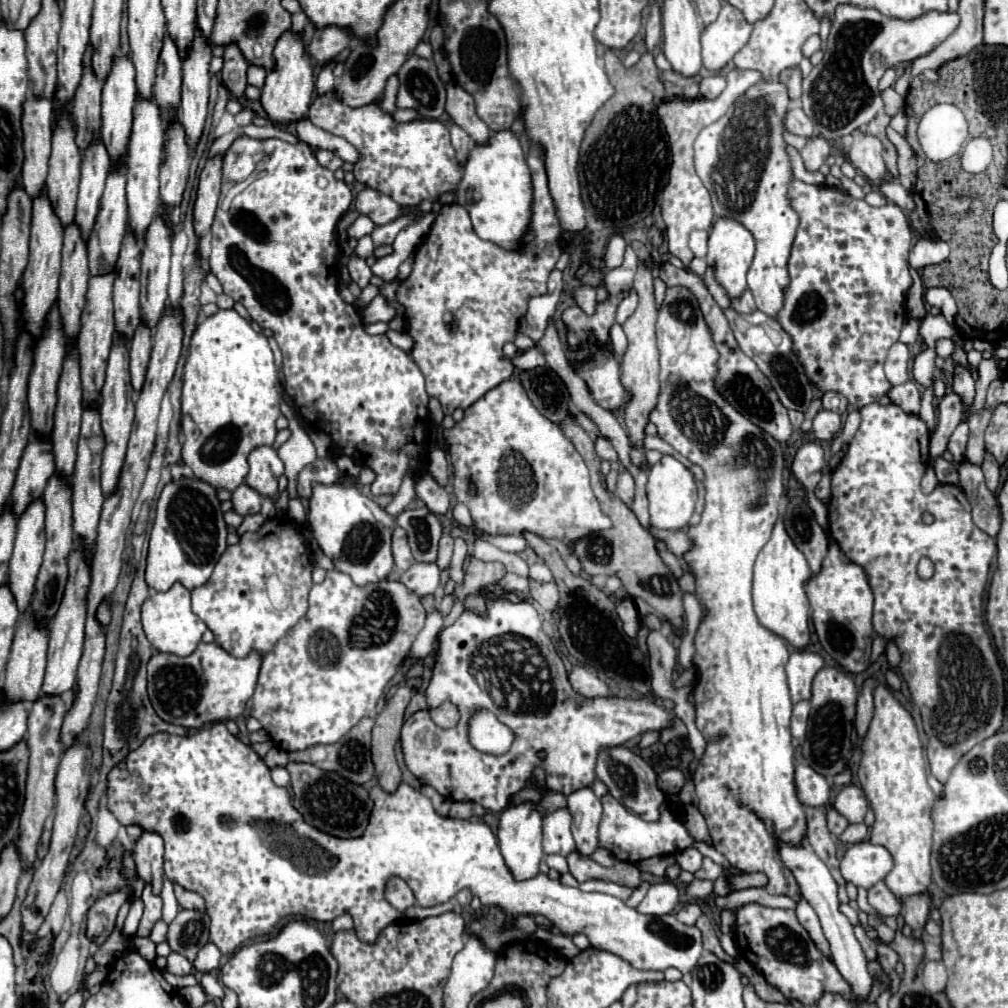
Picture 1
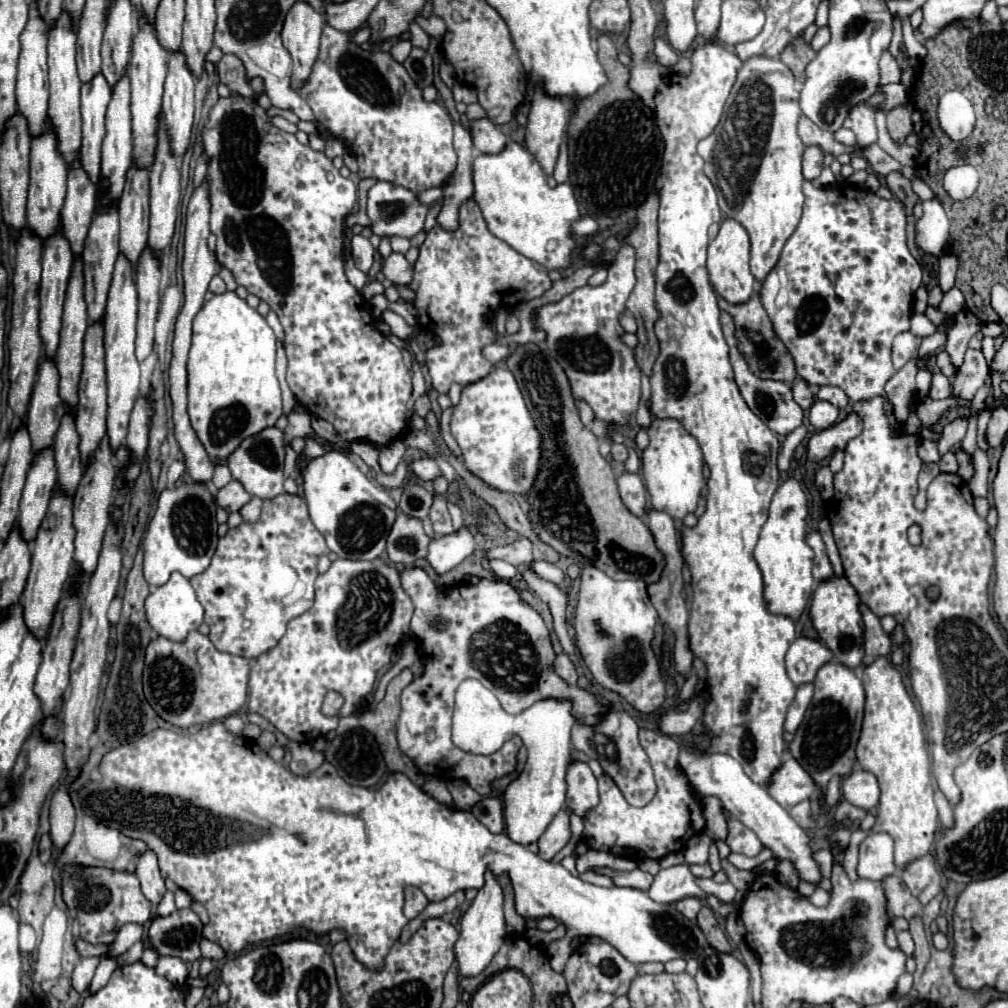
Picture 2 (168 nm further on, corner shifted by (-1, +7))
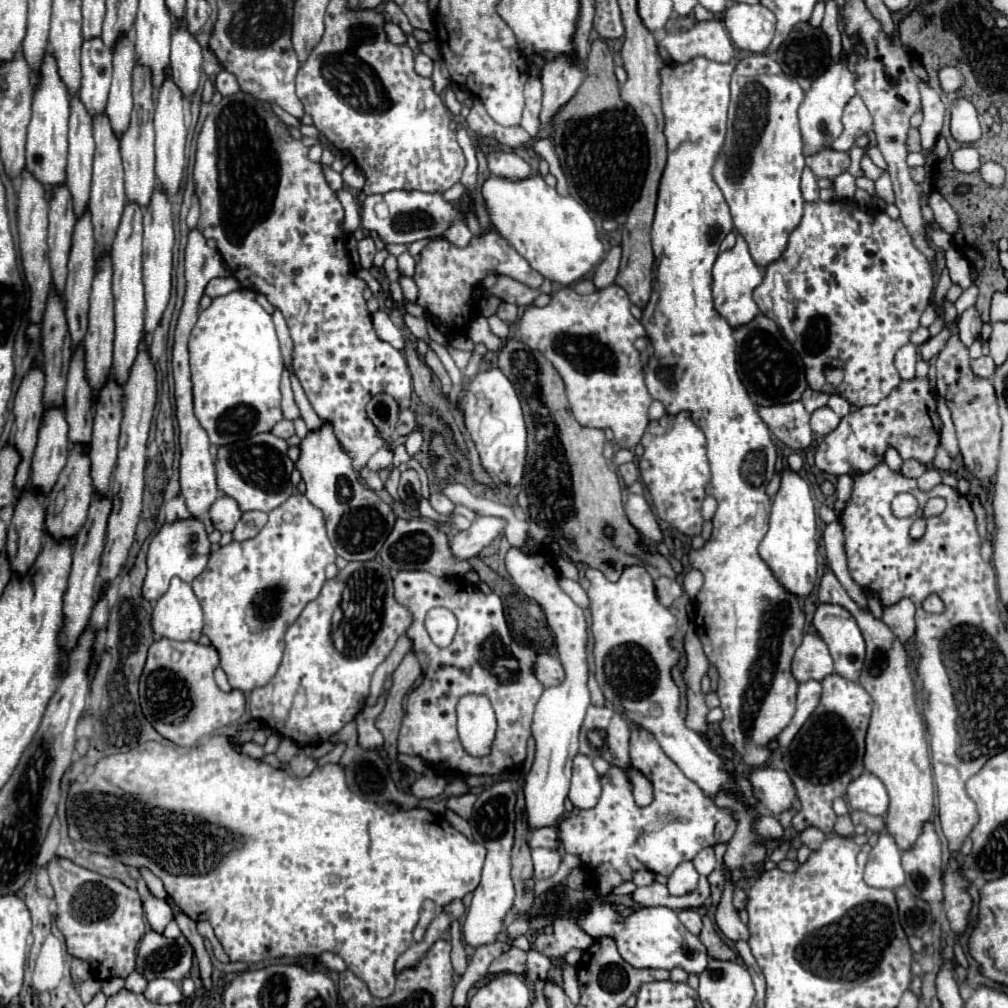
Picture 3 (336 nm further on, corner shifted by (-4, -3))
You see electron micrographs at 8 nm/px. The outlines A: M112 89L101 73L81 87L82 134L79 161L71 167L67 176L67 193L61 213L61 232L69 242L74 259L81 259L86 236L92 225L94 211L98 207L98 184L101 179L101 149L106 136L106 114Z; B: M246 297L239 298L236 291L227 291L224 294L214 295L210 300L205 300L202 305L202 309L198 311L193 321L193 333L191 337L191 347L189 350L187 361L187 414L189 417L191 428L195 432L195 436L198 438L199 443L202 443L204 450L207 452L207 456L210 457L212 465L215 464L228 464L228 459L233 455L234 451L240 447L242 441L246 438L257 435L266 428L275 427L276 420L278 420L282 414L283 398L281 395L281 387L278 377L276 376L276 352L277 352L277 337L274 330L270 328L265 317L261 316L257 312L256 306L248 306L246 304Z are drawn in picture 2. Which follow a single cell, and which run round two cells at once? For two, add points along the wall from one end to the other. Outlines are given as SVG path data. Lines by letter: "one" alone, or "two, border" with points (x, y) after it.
A: two, border (80, 161), (87, 177), (97, 185)
B: one

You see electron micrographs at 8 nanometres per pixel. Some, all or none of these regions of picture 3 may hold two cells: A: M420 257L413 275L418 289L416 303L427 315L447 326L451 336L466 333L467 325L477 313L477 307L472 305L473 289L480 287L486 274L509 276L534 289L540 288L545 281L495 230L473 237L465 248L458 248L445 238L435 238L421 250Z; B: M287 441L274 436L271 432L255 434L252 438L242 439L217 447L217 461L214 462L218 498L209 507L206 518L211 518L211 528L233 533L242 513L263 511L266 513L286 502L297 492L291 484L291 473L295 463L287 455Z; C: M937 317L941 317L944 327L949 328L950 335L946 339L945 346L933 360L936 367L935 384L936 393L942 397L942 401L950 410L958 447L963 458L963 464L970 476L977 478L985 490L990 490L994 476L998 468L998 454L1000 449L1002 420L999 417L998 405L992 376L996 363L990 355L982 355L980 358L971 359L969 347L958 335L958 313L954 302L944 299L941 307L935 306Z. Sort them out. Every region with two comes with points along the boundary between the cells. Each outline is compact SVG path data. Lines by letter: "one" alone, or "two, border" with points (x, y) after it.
A: one
B: two, border (219, 494), (228, 495), (236, 503), (241, 513)
C: two, border (972, 360), (972, 371), (977, 376), (991, 379)

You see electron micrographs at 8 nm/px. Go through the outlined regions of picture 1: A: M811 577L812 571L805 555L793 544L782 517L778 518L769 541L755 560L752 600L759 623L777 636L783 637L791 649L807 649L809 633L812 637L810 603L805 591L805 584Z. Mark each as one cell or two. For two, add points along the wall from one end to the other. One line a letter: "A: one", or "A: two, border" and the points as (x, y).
A: one

